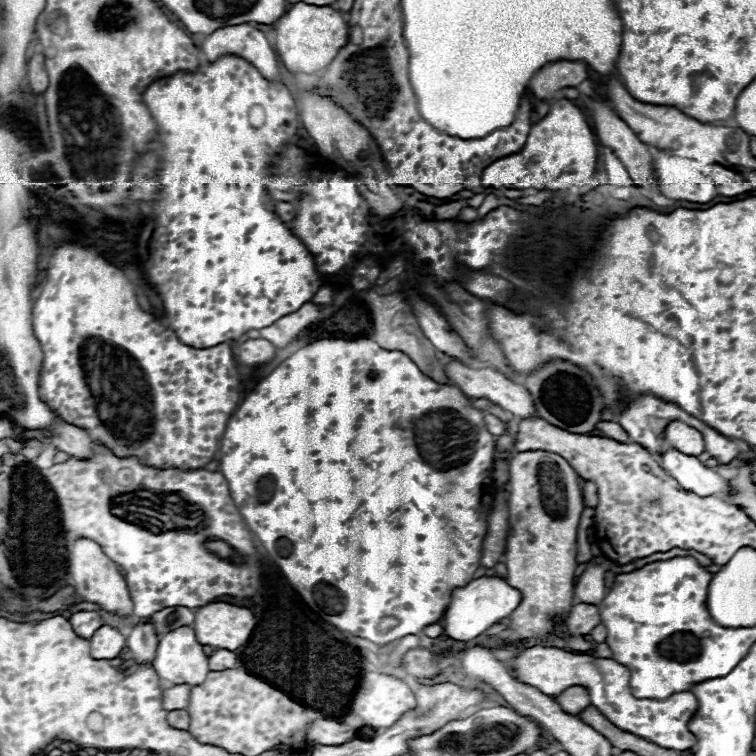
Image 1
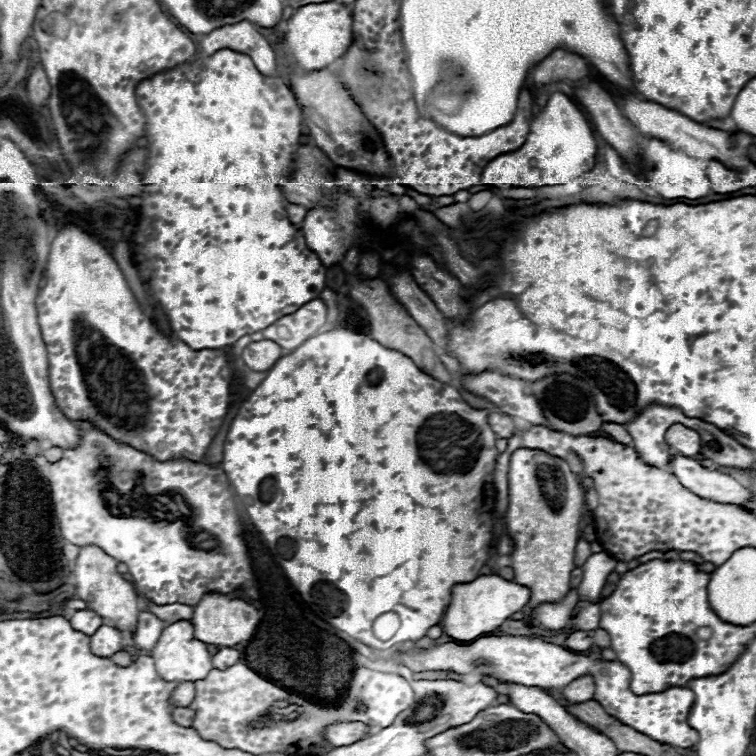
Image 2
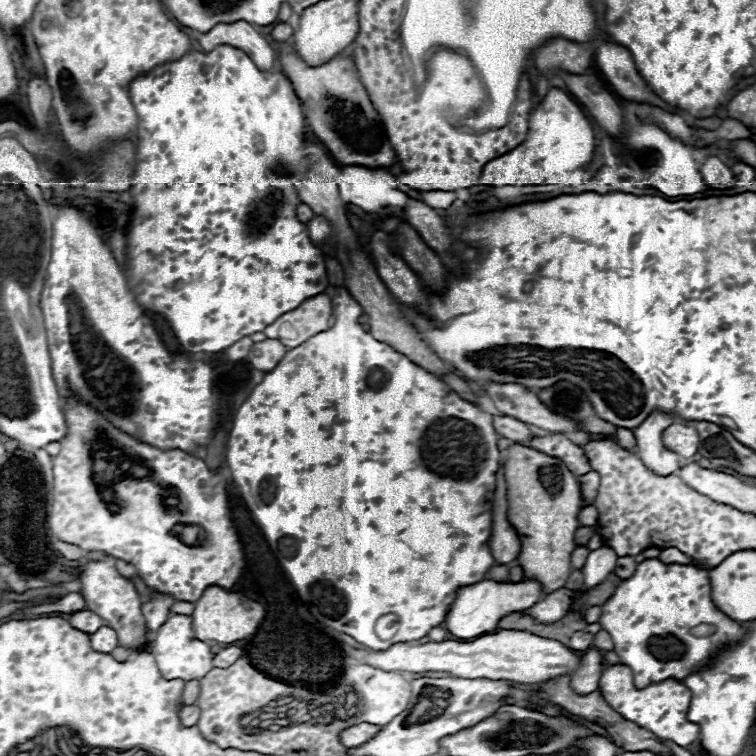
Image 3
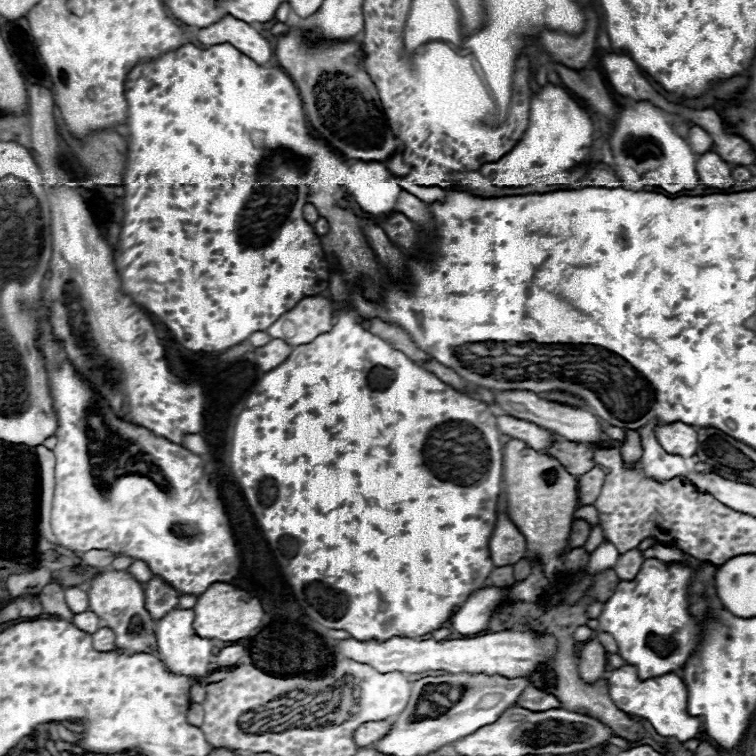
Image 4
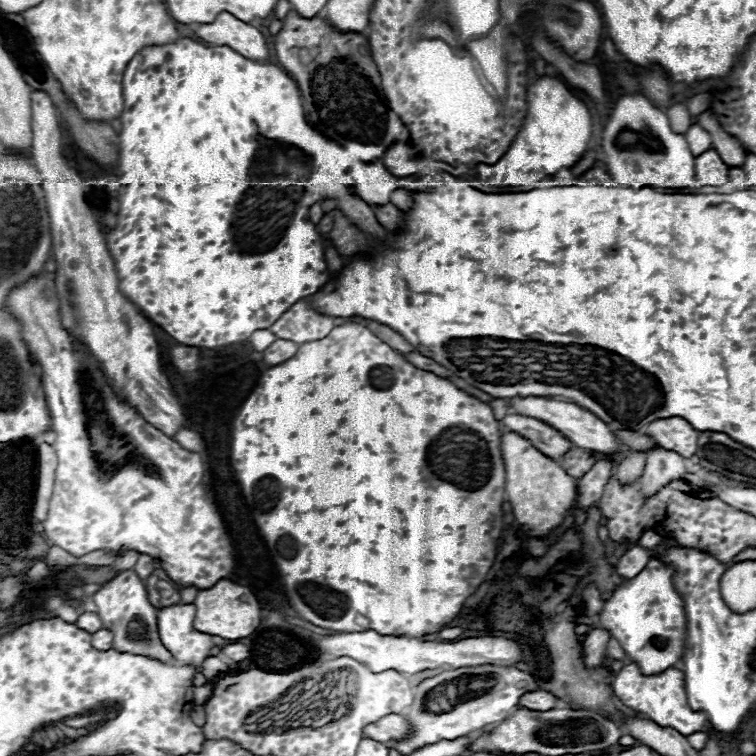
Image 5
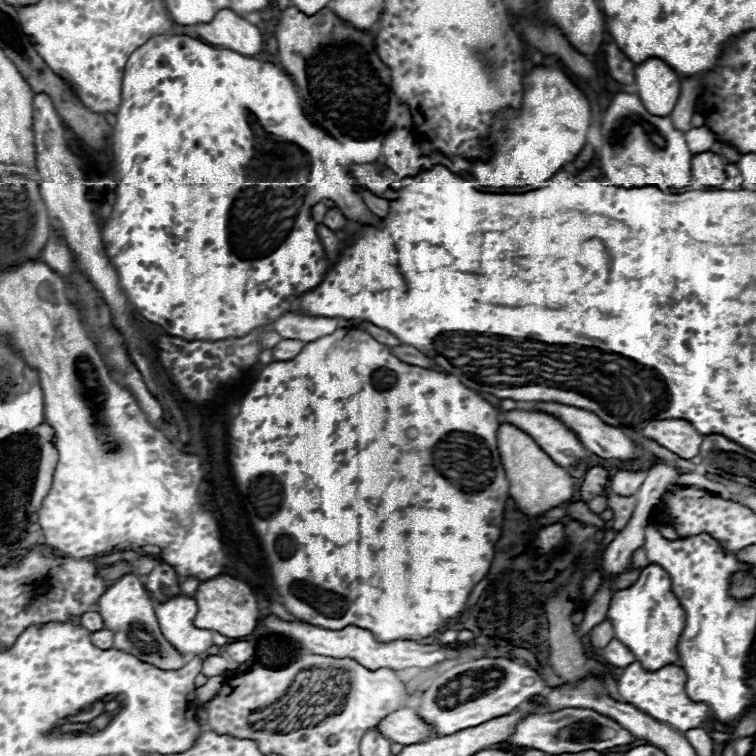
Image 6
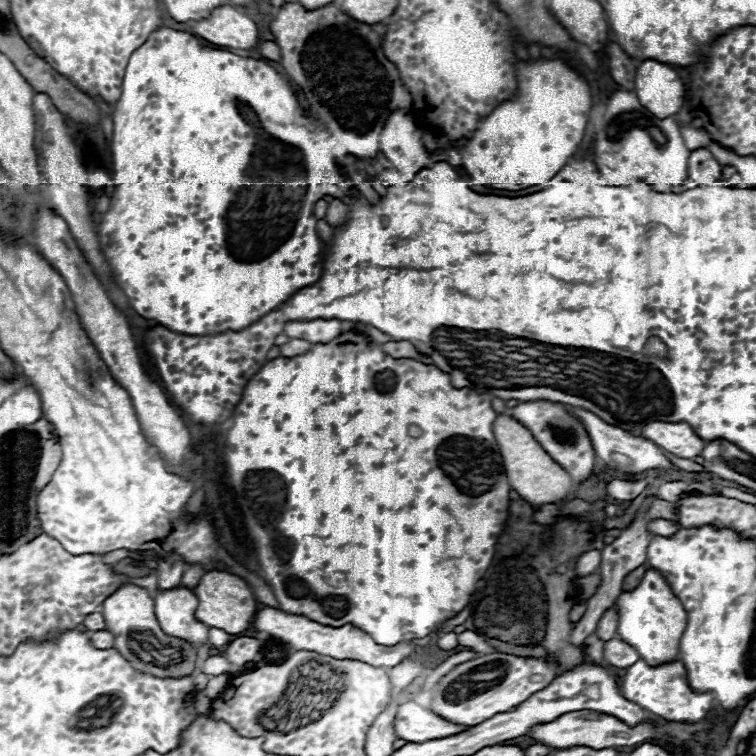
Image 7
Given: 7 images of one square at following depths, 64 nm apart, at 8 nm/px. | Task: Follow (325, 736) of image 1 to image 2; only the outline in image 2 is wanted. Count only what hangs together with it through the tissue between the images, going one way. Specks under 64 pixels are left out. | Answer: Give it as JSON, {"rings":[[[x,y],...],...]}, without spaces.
{"rings":[[[350,722],[350,724],[334,724],[326,730],[326,740],[334,746],[350,746],[364,736],[368,736],[368,726],[362,722]]]}

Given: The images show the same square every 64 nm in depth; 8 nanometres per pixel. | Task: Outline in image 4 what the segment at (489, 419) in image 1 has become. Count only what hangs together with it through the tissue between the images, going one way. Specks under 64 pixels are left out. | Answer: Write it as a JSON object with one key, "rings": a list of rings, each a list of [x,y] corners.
{"rings":[[[498,416],[496,424],[498,424],[498,430],[502,434],[508,434],[508,436],[518,438],[518,440],[524,440],[530,448],[534,448],[538,452],[544,452],[544,454],[548,452],[552,442],[558,438],[556,434],[536,426],[534,422],[524,422],[524,420],[512,418],[512,416]]]}

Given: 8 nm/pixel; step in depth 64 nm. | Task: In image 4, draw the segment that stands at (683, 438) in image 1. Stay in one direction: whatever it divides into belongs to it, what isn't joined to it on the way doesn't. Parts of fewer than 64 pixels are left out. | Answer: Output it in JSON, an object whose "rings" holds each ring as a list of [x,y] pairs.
{"rings":[[[680,420],[670,424],[658,424],[654,428],[654,434],[666,452],[690,458],[698,450],[698,432]]]}

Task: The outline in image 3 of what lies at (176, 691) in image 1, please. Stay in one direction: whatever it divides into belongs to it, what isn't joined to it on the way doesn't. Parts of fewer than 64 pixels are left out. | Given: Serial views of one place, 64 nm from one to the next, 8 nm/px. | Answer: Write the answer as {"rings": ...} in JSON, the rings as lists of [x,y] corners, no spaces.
{"rings":[[[196,680],[186,682],[184,694],[182,694],[182,702],[184,702],[186,706],[190,706],[190,704],[194,704],[194,702],[198,700],[198,696],[200,696],[200,686],[198,686],[198,682],[196,682]]]}

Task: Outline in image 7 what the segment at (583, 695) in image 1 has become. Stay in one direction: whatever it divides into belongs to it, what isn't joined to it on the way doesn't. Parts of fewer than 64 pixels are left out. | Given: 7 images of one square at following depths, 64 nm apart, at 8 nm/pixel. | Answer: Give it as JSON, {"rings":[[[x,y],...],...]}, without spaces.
{"rings":[[[612,604],[612,606],[602,614],[596,632],[598,632],[598,636],[600,636],[602,640],[610,640],[610,638],[616,636],[616,628],[618,628],[618,608],[616,608],[616,604]]]}

